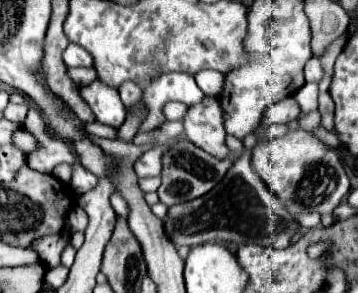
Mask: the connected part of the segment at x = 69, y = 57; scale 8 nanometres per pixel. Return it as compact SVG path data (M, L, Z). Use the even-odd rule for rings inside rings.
M69 44L67 50L63 52L63 62L67 66L87 66L89 68L89 66L93 66L93 56L87 50L83 50L75 44Z

